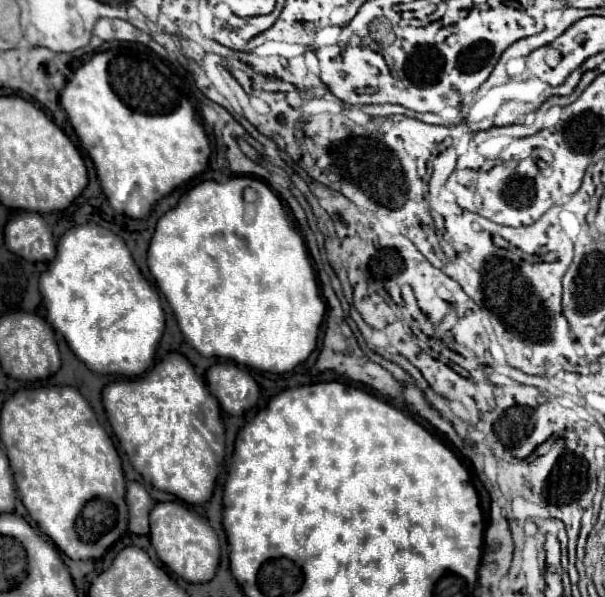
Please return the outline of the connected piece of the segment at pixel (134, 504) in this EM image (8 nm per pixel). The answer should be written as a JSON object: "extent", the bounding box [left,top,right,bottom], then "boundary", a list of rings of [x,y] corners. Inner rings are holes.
{"extent":[126,483,154,535],"boundary":[[[128,483],[128,491],[126,491],[126,503],[128,503],[128,511],[130,511],[130,533],[134,535],[148,535],[150,527],[148,527],[148,513],[154,505],[152,497],[148,495],[148,491],[140,485],[140,483]]]}

